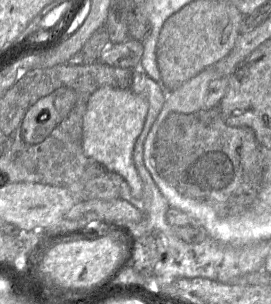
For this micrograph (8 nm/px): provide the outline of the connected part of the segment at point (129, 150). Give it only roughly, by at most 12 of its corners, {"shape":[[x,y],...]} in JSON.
{"shape":[[100,87],[83,117],[84,154],[123,177],[134,198],[133,162],[147,99]]}

